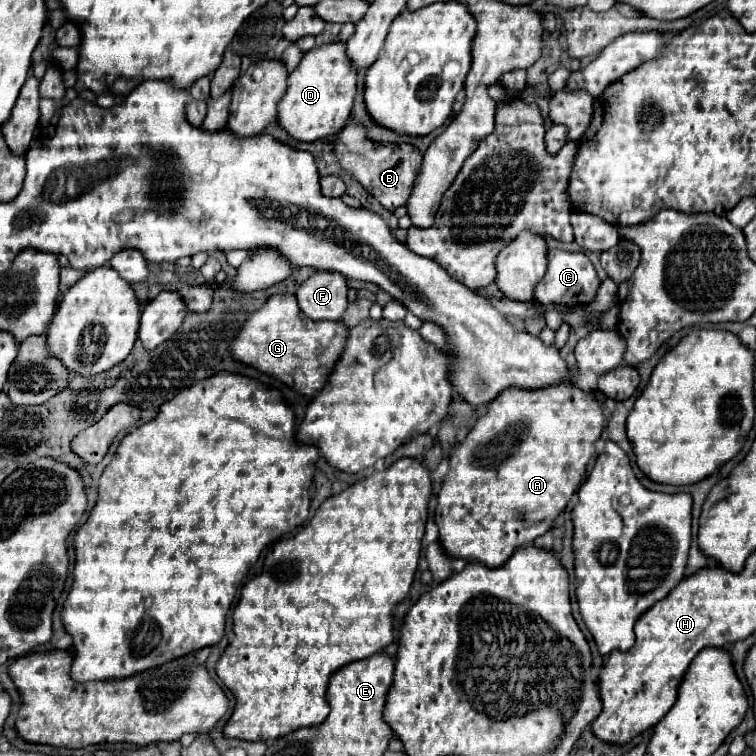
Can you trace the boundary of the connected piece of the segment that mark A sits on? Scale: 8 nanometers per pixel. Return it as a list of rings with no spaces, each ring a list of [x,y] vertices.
[[[558,383],[558,385],[548,385],[548,387],[542,387],[542,389],[508,387],[494,401],[490,401],[486,413],[474,423],[474,427],[470,429],[466,439],[450,455],[450,473],[448,473],[448,479],[444,479],[442,489],[438,493],[436,525],[440,529],[440,543],[446,549],[446,553],[450,557],[456,557],[456,559],[460,557],[460,559],[468,559],[468,561],[486,563],[486,567],[500,567],[512,555],[514,549],[518,549],[522,545],[528,545],[534,539],[538,539],[540,535],[544,535],[554,525],[556,517],[564,511],[566,503],[572,499],[572,495],[580,487],[580,483],[582,483],[582,479],[584,479],[584,475],[588,471],[588,465],[596,457],[596,441],[602,437],[602,431],[604,431],[604,427],[608,423],[608,417],[604,415],[602,403],[604,401],[602,401],[598,391],[584,391],[576,383]]]

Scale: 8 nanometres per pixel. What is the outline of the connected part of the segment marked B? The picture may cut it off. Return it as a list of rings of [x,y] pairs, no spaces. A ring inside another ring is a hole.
[[[350,121],[340,135],[334,141],[334,149],[332,155],[338,159],[338,163],[342,165],[344,173],[348,173],[350,177],[354,177],[356,181],[360,181],[364,185],[364,189],[376,197],[388,211],[394,211],[400,205],[406,205],[416,177],[422,169],[422,151],[414,145],[408,143],[400,143],[400,145],[384,145],[378,141],[372,141],[368,137],[368,131],[364,125]]]

